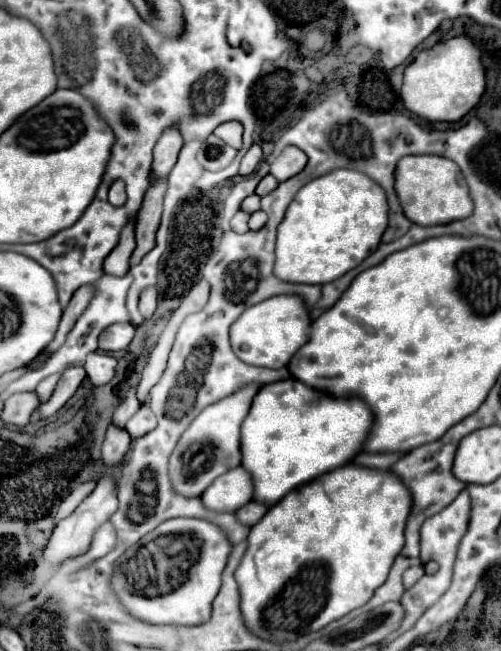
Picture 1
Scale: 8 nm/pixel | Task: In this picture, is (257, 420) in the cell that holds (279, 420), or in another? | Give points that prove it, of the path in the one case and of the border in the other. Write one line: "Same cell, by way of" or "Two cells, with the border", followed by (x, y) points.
Same cell, by way of (268, 421)

